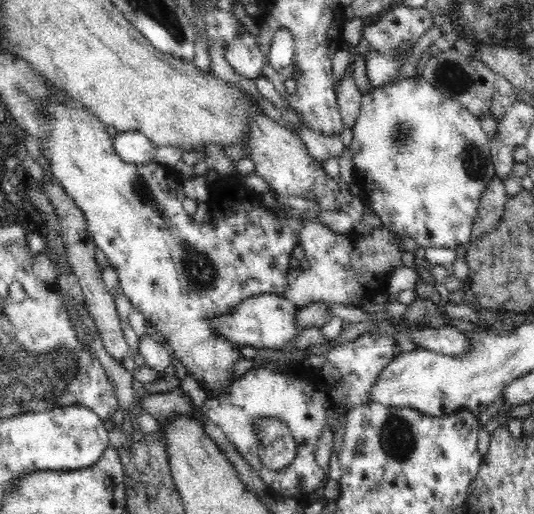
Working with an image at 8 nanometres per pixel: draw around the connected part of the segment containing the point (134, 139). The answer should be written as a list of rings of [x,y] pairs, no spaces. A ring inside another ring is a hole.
[[[139,131],[112,133],[115,153],[123,161],[133,164],[147,164],[155,160],[157,147]]]

